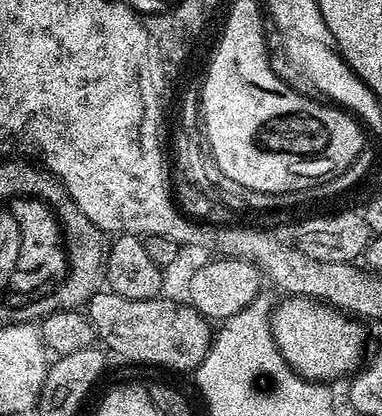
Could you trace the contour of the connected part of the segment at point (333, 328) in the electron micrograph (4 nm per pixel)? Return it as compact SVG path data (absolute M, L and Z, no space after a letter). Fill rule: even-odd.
M285 296L283 300L272 311L272 338L293 371L307 381L332 383L335 377L347 378L361 368L366 352L359 320L310 297Z

